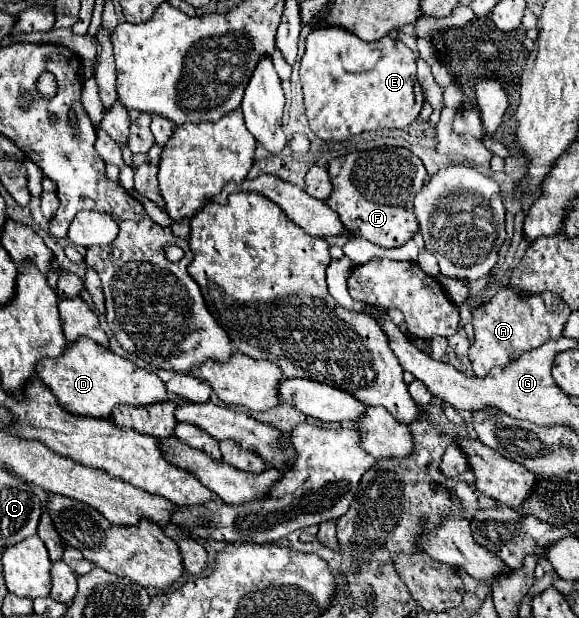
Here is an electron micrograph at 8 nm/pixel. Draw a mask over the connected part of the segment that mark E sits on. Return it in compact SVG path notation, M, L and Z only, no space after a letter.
M315 29L307 37L307 49L301 57L301 87L303 107L311 131L323 141L343 141L363 131L377 129L405 129L411 125L423 109L423 91L417 81L415 55L399 39L383 37L367 43L345 29Z

